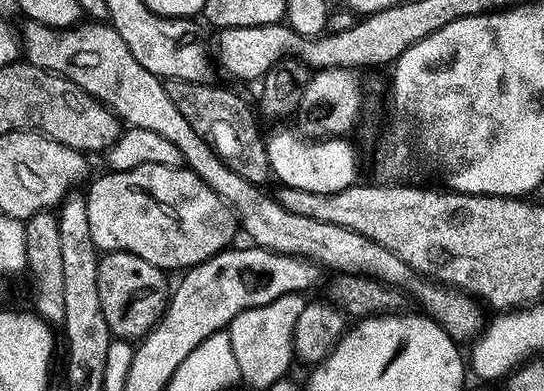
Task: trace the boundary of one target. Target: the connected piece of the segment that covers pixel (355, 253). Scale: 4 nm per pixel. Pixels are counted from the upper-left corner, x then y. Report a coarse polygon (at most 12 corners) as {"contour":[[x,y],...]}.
{"contour":[[23,24],[29,65],[158,131],[255,246],[373,277],[458,343],[474,297],[354,230],[288,211],[186,123],[111,24]]}

